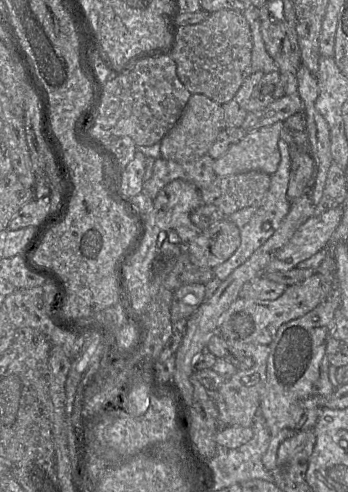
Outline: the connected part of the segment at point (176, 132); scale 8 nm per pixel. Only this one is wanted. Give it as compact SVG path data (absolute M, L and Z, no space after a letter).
M191 94L175 125L160 141L160 154L163 159L179 163L194 161L206 154L225 127L224 109L203 94Z

